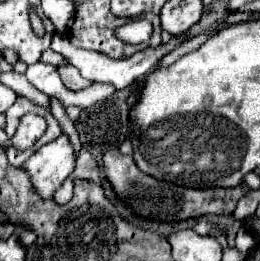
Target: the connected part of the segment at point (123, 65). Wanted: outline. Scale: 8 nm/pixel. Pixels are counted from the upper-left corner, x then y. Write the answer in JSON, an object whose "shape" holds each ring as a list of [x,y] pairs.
{"shape":[[[55,34],[53,36],[53,42],[51,42],[51,48],[55,52],[59,52],[71,66],[75,66],[79,70],[79,74],[89,80],[89,82],[101,82],[101,84],[113,84],[116,90],[123,90],[127,88],[129,84],[133,84],[139,76],[151,72],[155,68],[155,64],[165,56],[169,54],[171,50],[175,50],[175,46],[179,46],[181,42],[187,40],[187,34],[181,34],[181,36],[175,36],[169,44],[161,44],[161,48],[147,48],[143,52],[137,52],[133,54],[131,58],[123,58],[123,60],[115,60],[103,52],[97,52],[97,50],[85,50],[85,48],[73,48],[71,42],[67,40],[67,36],[63,34]]]}

